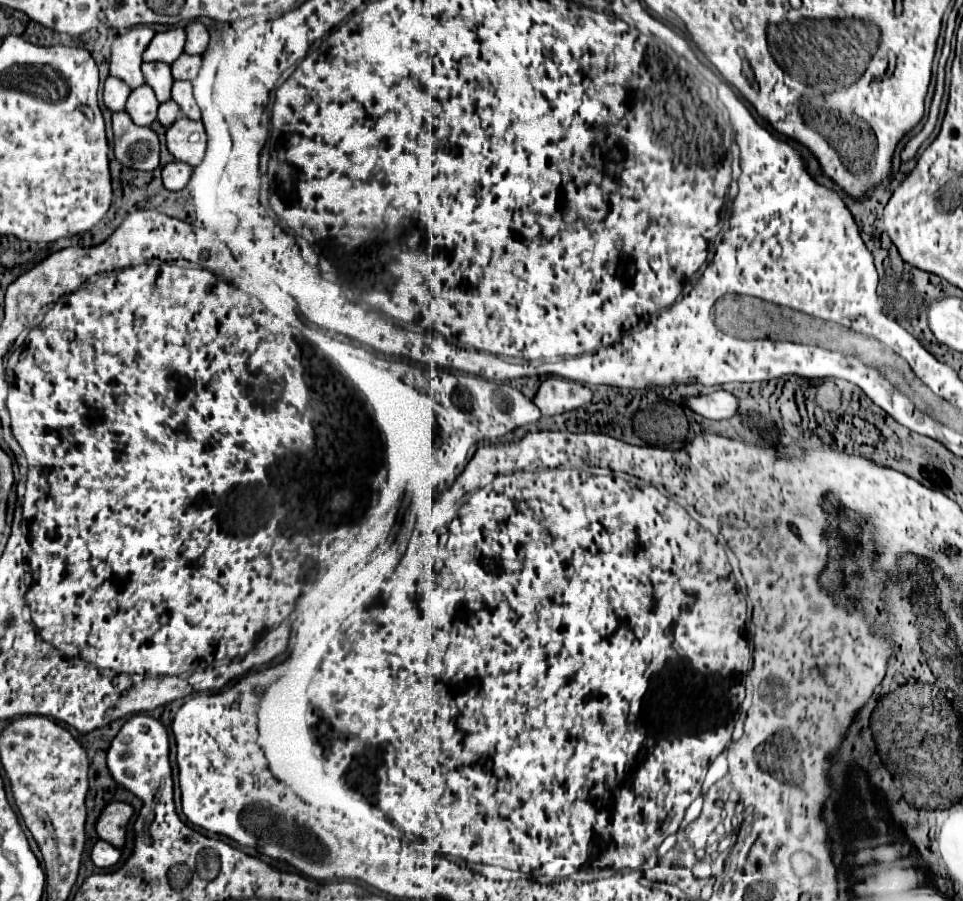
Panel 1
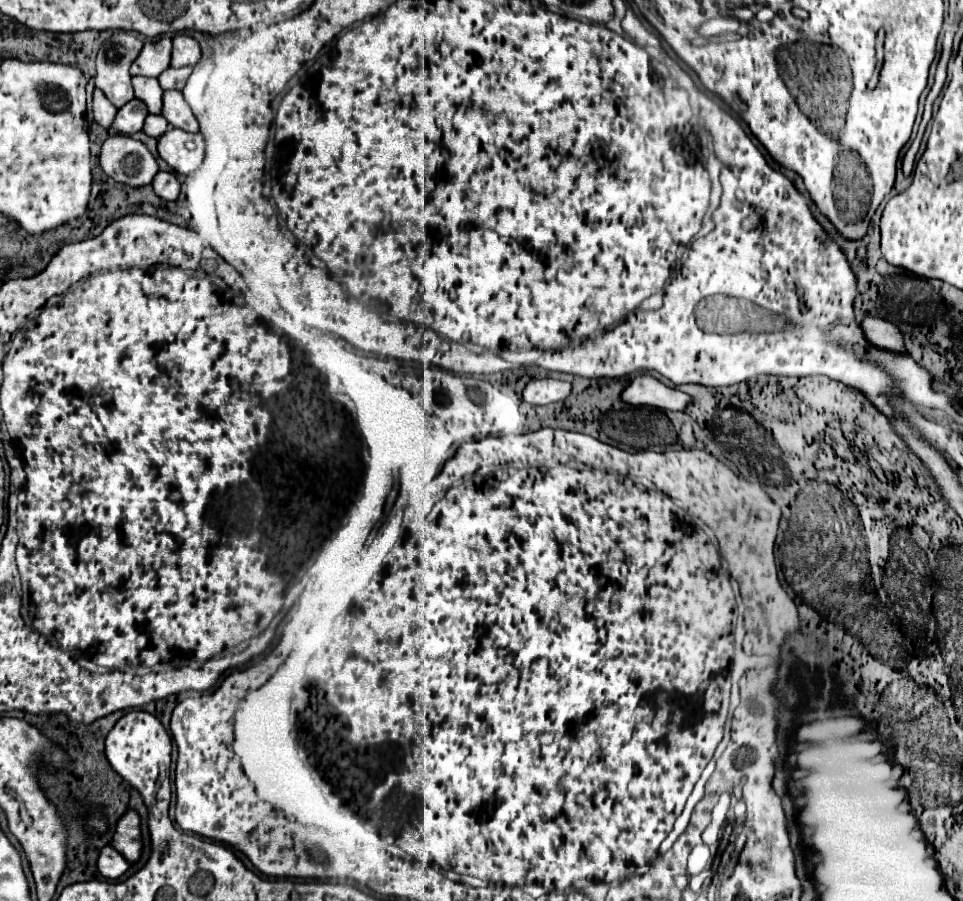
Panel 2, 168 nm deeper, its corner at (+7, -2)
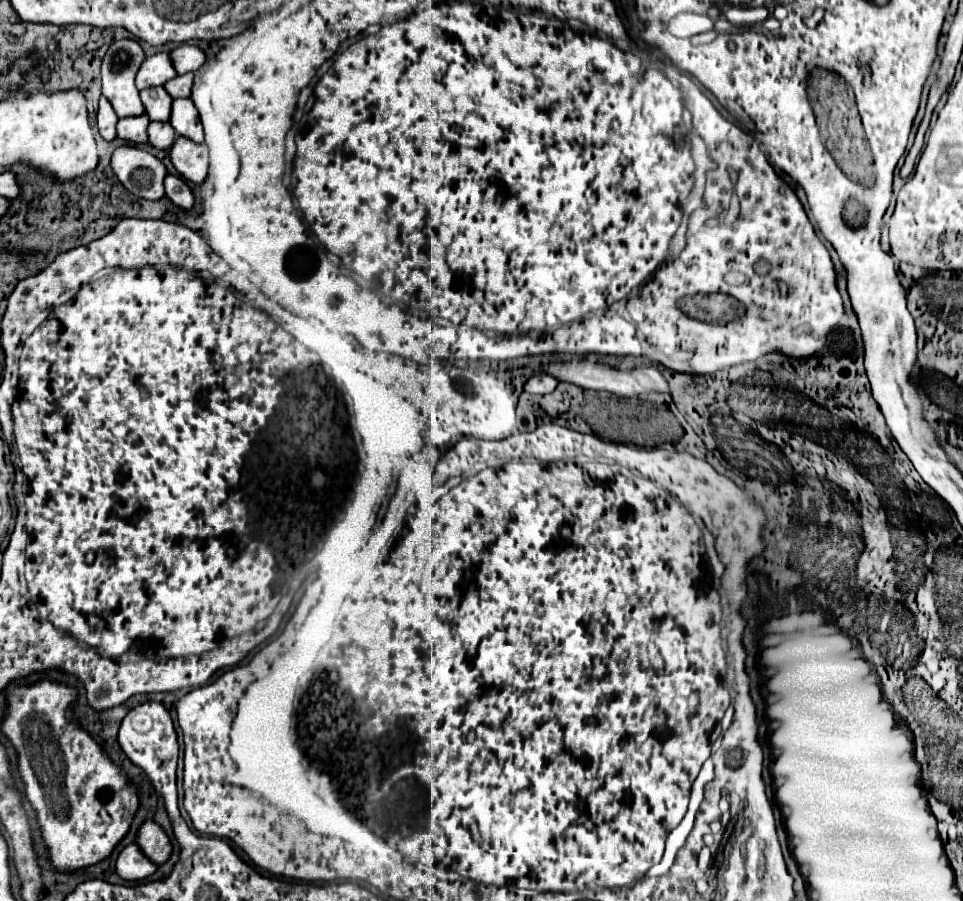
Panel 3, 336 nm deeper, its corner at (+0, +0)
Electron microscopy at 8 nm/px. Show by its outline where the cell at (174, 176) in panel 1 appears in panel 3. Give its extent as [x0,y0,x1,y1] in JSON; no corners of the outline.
[165,176,195,210]

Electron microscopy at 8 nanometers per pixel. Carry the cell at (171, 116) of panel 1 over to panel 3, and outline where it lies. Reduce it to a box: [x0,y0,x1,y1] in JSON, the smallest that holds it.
[147,122,175,150]

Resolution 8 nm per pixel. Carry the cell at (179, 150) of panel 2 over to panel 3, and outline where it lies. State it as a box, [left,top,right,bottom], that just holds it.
[169,138,209,184]

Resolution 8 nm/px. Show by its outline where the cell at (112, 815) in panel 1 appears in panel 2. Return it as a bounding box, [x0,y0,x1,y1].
[110,810,140,862]

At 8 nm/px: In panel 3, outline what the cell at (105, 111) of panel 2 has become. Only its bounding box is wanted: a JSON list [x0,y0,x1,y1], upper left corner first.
[97,96,117,140]

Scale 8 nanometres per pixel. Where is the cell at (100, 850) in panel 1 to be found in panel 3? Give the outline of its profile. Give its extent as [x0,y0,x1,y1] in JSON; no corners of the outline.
[117,844,157,882]

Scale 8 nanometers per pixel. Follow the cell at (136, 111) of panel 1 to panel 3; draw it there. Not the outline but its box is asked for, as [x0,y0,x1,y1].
[117,114,147,144]

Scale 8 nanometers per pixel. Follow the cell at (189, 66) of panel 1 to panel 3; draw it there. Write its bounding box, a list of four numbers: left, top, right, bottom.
[165,72,193,98]

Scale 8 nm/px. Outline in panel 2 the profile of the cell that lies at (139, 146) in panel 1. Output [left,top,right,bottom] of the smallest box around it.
[102,134,158,186]

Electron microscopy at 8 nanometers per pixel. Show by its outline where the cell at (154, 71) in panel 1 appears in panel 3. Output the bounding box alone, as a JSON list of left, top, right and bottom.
[141,88,173,122]

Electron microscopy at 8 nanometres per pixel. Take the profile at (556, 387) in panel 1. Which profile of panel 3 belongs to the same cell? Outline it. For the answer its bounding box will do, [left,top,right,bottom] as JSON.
[525,374,557,394]

